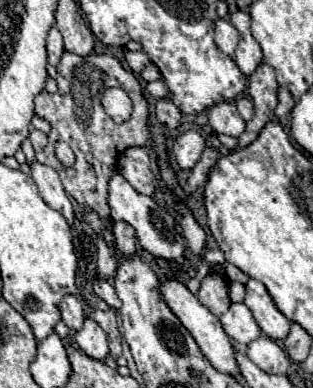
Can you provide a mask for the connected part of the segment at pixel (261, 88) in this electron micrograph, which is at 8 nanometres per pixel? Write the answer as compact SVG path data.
M260 64L254 70L254 74L250 74L248 92L254 102L254 118L250 122L246 122L246 130L238 138L238 148L246 148L258 138L260 130L272 116L272 108L276 108L278 82L276 82L274 70L266 64Z

